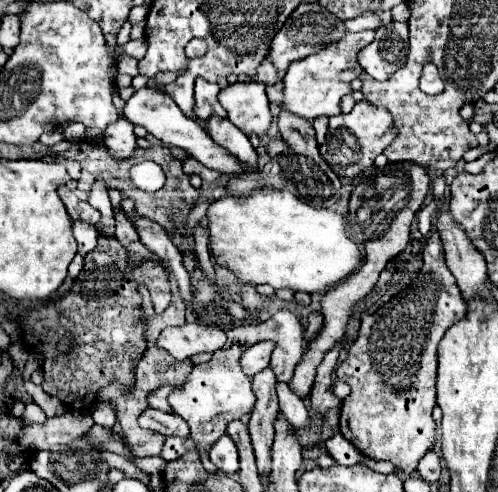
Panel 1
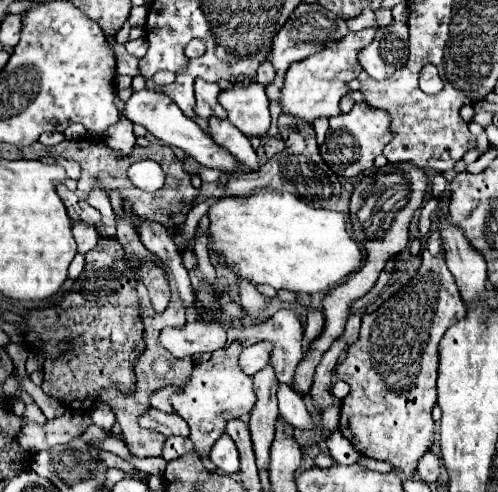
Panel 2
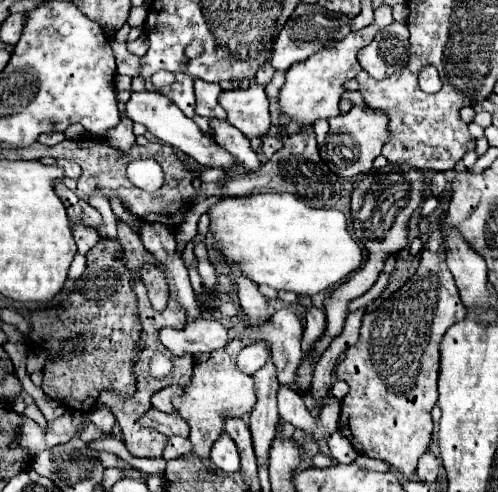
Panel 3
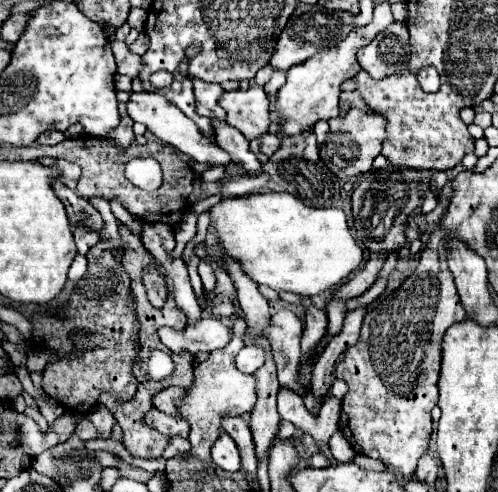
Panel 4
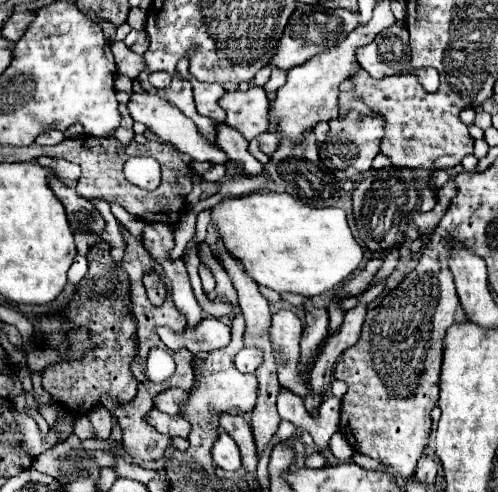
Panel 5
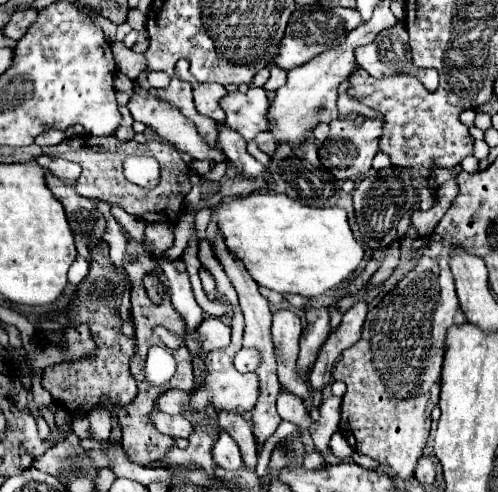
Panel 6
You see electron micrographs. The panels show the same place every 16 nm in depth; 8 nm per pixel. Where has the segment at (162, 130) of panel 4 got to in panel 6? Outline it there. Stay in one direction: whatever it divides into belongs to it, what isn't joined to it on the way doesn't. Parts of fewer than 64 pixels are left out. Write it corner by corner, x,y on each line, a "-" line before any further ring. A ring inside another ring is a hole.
132,94
130,102
128,102
128,110
132,114
134,120
144,122
150,130
154,130
162,140
174,144
180,152
186,152
190,158
194,160
212,160
212,162
226,162
228,158
224,156
224,152
220,152
214,146
208,146
196,132
196,126
192,124
192,120
188,120
182,112
178,112
178,108
172,108
166,100
160,100
158,96
140,96
140,94

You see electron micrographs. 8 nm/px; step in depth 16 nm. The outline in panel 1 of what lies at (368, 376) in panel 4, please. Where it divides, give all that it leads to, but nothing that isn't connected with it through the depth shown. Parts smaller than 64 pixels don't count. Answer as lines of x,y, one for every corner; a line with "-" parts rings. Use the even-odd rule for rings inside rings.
423,252
423,266
418,278
378,312
362,316
362,330
356,344
350,346
348,358
336,368
338,380
352,388
352,394
342,400
340,432
362,454
372,460
390,460
402,474
412,474
420,458
436,444
436,422
432,408
436,406
436,346
444,332
462,320
467,313
467,304
456,285
456,279
448,270
444,256
438,259

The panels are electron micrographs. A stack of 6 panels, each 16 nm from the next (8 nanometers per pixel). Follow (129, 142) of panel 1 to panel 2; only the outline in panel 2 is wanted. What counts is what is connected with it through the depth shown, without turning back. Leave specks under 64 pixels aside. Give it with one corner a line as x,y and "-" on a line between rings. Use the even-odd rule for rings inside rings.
116,96
116,108
120,112
120,120
112,128
108,128
108,132
104,134
104,142
108,148
114,150
118,158
124,158
132,154
132,148
136,146
136,136
132,132
132,122
128,122
128,118
122,116
124,102
118,96

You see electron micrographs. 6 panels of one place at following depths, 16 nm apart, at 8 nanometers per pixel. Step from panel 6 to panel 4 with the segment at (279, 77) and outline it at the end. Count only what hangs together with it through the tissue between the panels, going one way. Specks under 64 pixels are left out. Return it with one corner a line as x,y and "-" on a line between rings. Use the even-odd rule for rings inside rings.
274,70
274,76
272,76
272,80
270,80
270,82
264,86
266,94
276,98
276,92
278,92
278,90
284,86
284,80
286,80
286,74
284,74
284,72
280,72
280,70

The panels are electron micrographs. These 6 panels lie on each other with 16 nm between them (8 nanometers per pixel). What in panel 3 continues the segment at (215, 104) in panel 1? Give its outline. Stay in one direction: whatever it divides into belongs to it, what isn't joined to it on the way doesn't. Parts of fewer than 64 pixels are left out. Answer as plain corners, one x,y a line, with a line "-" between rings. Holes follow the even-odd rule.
200,78
194,82
194,92
196,92
196,114
204,116
204,118
226,118
224,108
218,104
218,96
222,92
222,88
218,84
210,84
204,82

